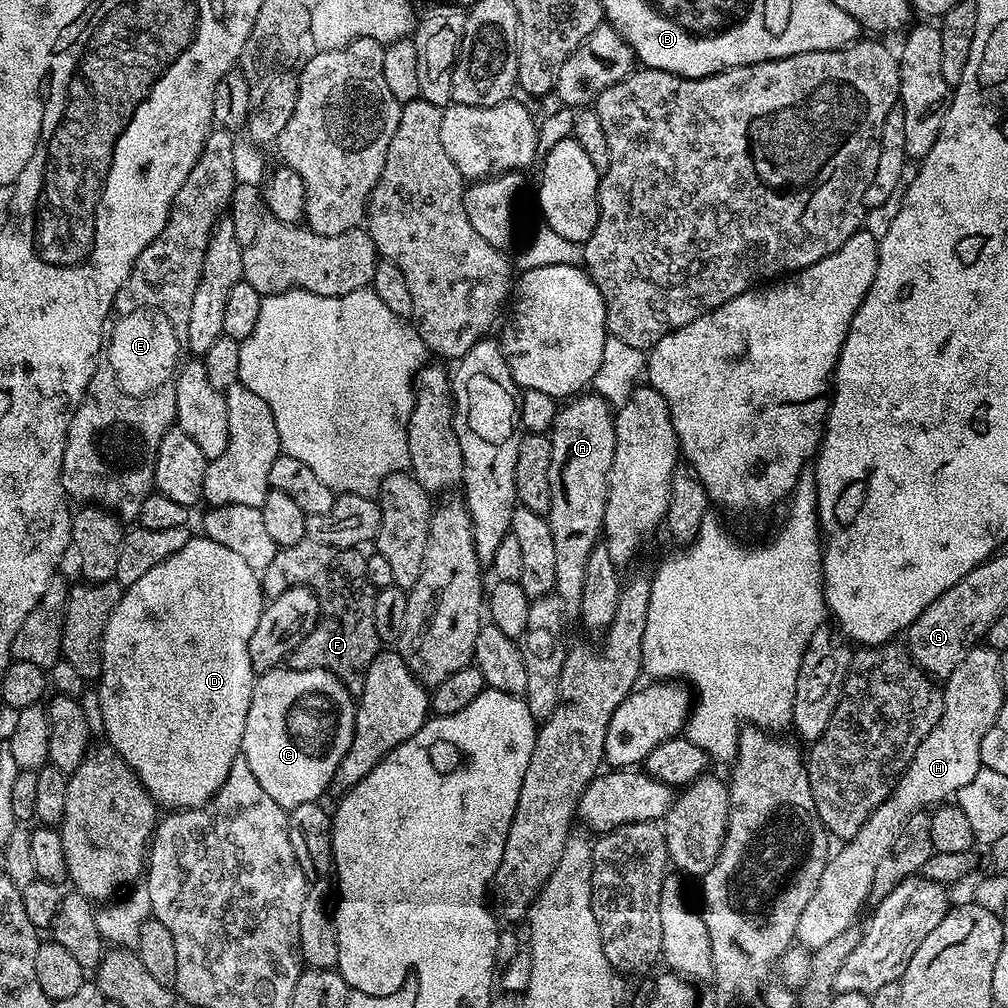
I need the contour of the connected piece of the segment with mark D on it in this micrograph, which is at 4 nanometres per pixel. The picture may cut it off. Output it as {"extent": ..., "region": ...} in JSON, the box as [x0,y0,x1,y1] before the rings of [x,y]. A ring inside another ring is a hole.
{"extent":[98,535,266,810],"region":[[[193,535],[170,558],[158,562],[154,570],[150,570],[138,582],[123,589],[114,614],[110,614],[110,622],[106,622],[106,634],[102,642],[102,670],[98,681],[98,691],[101,700],[103,738],[107,747],[114,749],[138,774],[142,786],[151,794],[152,799],[164,810],[179,810],[182,808],[201,808],[211,800],[212,795],[226,782],[230,774],[230,766],[242,752],[242,734],[246,726],[246,714],[250,710],[252,687],[256,685],[257,672],[250,666],[250,637],[254,635],[254,626],[258,626],[258,618],[264,612],[266,597],[262,587],[261,577],[242,559],[242,554],[234,550],[226,550],[210,537]]]}

